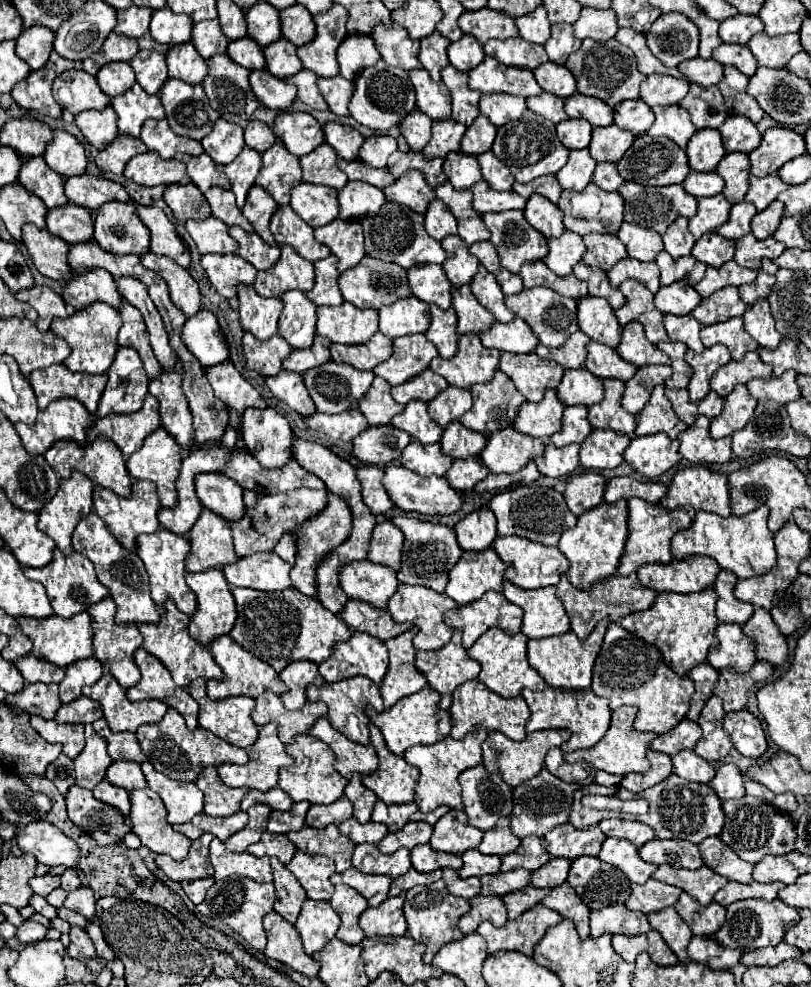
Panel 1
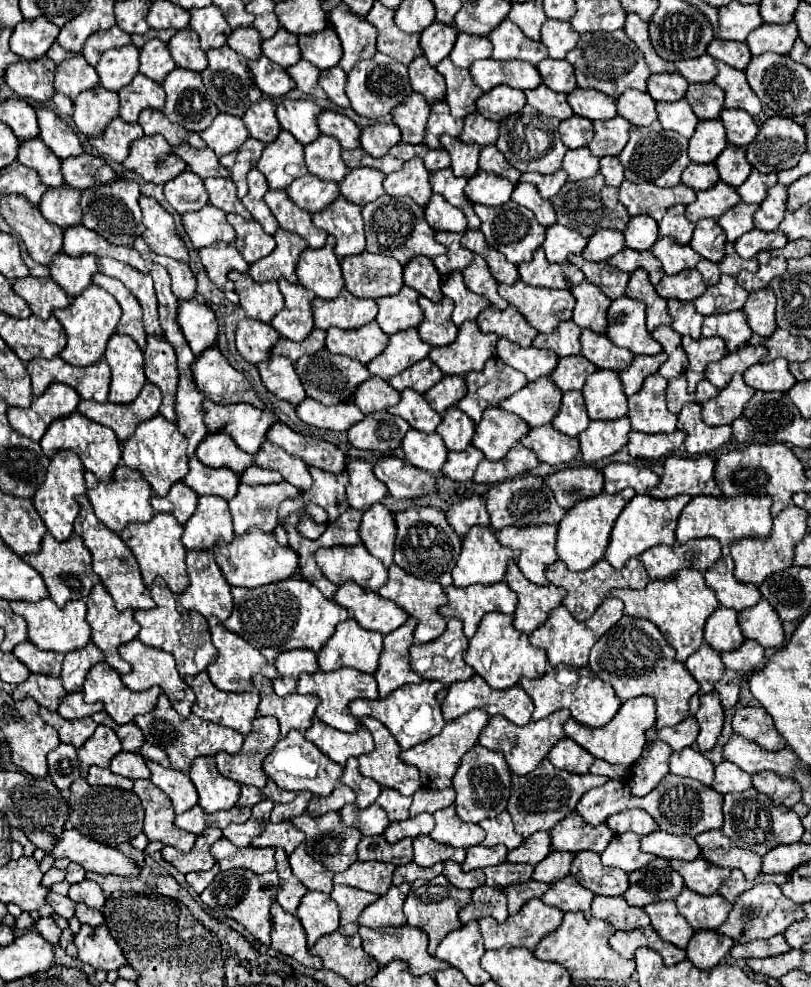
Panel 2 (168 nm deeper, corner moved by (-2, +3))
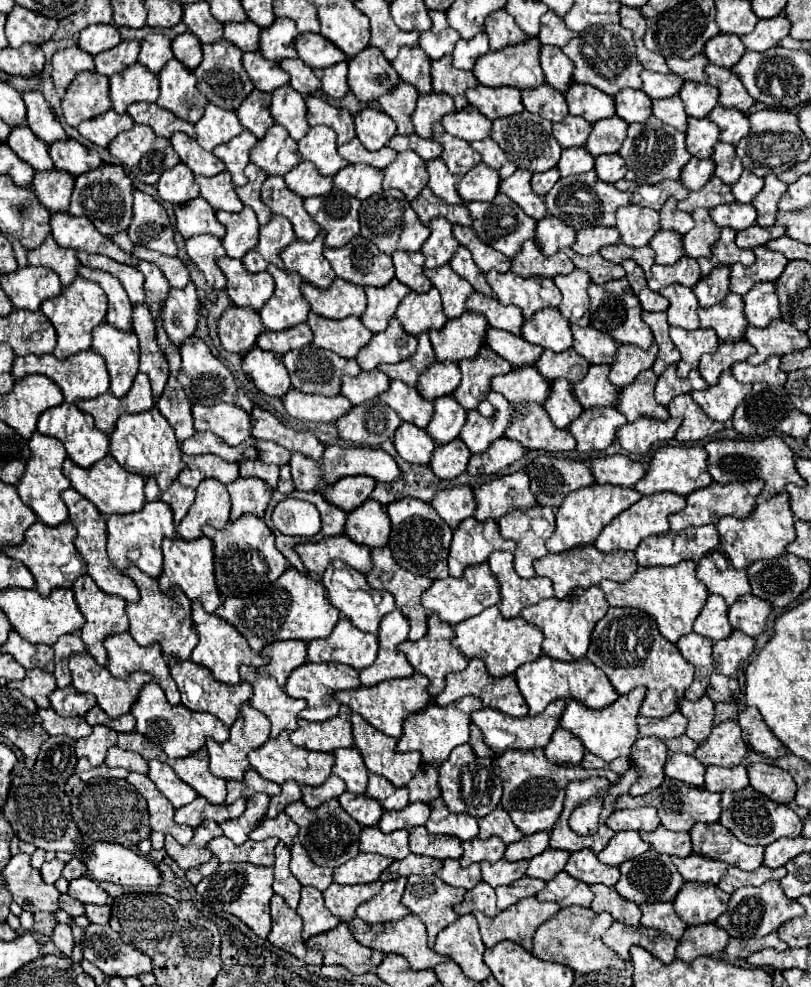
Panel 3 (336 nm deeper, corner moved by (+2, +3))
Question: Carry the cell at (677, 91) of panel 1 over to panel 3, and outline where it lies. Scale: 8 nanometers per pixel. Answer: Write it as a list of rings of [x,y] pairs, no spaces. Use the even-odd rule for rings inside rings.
[[[642,72],[642,90],[654,100],[654,98],[668,98],[680,92],[684,80],[676,74],[660,74],[660,72]]]

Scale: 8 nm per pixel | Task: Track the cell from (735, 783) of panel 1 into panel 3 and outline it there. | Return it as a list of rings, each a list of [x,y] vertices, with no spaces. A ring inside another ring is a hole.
[[[708,766],[706,768],[706,784],[708,792],[724,792],[724,790],[744,790],[748,786],[746,766],[736,768],[722,768],[722,766]]]

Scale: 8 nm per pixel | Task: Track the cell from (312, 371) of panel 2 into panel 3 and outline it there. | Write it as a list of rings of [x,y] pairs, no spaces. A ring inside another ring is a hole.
[[[308,344],[300,350],[292,350],[286,352],[282,358],[284,366],[290,372],[292,378],[292,388],[306,392],[306,394],[322,394],[322,396],[336,396],[340,394],[340,380],[342,376],[358,376],[362,370],[356,364],[356,360],[348,360],[338,356],[332,350],[324,350],[324,348],[316,348],[316,344]]]

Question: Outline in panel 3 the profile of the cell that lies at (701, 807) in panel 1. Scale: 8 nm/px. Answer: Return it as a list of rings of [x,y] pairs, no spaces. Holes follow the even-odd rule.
[[[666,778],[660,784],[660,788],[652,790],[652,792],[648,792],[644,796],[632,798],[630,794],[622,794],[614,802],[616,810],[640,808],[640,806],[654,806],[658,810],[660,824],[664,828],[668,828],[668,830],[678,830],[678,832],[688,832],[696,822],[712,824],[712,822],[718,822],[718,818],[720,818],[720,794],[712,794],[712,792],[708,792],[704,788],[696,788],[696,786],[672,780],[672,778]]]

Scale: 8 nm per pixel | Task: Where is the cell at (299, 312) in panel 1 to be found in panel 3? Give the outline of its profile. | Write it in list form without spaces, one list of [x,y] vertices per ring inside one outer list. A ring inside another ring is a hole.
[[[268,266],[268,272],[276,282],[276,290],[274,296],[260,310],[260,318],[266,330],[288,330],[306,322],[310,304],[300,294],[302,278],[276,266]]]

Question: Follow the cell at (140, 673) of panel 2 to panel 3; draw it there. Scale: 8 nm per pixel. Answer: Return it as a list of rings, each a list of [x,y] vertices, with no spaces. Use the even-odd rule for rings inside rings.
[[[116,634],[104,640],[108,650],[108,670],[114,678],[128,678],[132,672],[148,672],[156,684],[162,686],[170,704],[180,704],[180,690],[168,672],[168,664],[164,660],[162,648],[154,646],[138,646],[130,634]]]

